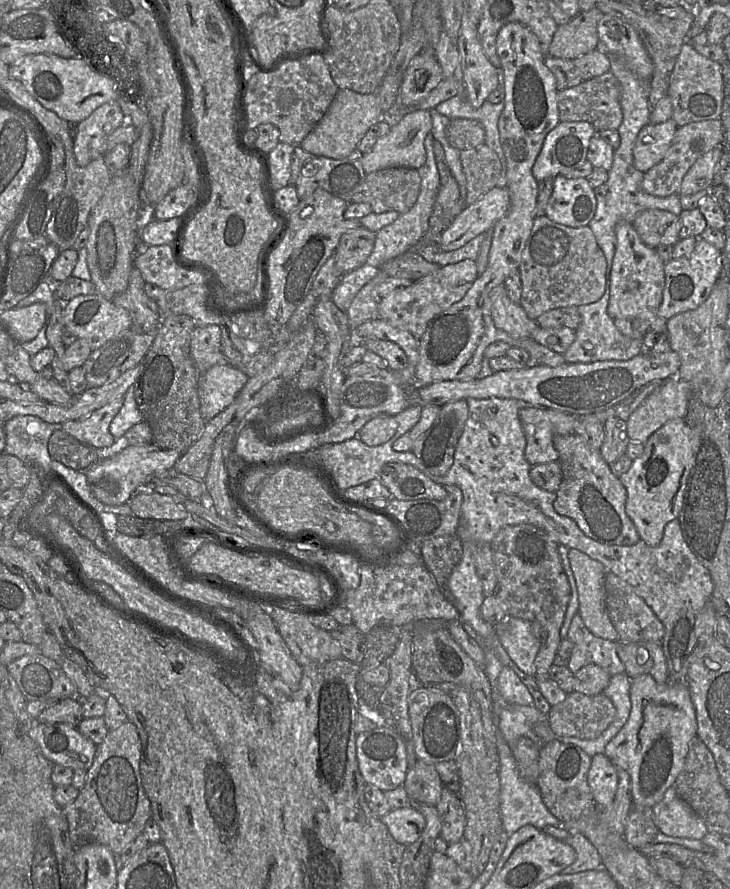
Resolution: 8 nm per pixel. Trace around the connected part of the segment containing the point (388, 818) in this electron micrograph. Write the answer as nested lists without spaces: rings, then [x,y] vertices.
[[[411,806],[391,809],[380,819],[393,839],[405,846],[419,838],[426,824],[424,816]]]

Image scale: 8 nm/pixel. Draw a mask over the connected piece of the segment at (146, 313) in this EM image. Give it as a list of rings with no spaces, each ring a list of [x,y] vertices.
[[[133,267],[127,289],[111,300],[129,312],[132,319],[130,330],[139,334],[157,332],[163,318],[156,301],[145,294],[144,285],[141,272]]]

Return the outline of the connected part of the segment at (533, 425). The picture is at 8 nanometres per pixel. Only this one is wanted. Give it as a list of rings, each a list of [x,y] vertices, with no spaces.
[[[522,407],[519,419],[526,437],[525,458],[531,466],[558,461],[553,445],[554,435],[575,433],[581,416],[551,409]]]

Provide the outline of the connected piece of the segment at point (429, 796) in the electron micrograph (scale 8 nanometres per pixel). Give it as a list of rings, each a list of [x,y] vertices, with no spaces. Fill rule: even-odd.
[[[417,760],[415,765],[408,769],[403,787],[411,800],[436,807],[444,785],[434,764]]]

